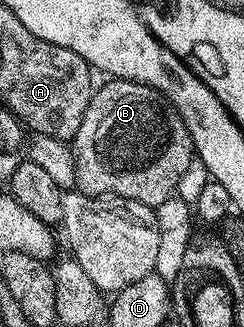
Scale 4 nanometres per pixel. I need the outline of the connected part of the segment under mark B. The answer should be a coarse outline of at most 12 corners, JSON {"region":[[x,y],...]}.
{"region":[[113,78],[72,141],[77,187],[157,210],[195,163],[188,126]]}

